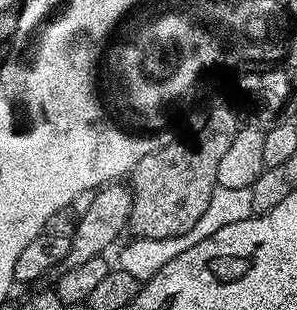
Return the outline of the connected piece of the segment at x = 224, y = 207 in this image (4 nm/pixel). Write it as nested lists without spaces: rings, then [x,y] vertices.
[[[217,186],[210,198],[209,205],[207,205],[206,212],[200,216],[199,222],[186,234],[170,238],[150,236],[150,238],[137,238],[134,242],[127,243],[121,250],[120,273],[130,274],[138,280],[154,278],[163,267],[171,264],[171,260],[183,256],[183,252],[187,252],[187,248],[199,244],[199,240],[207,240],[211,236],[215,236],[215,232],[219,232],[219,228],[227,228],[227,224],[239,224],[239,220],[247,220],[254,217],[254,214],[252,189]]]

